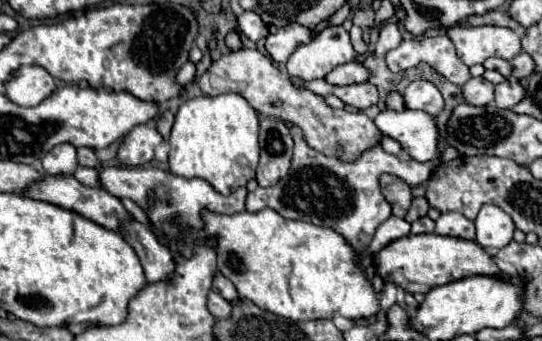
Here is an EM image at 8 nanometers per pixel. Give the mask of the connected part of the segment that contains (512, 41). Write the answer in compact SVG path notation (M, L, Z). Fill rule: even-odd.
M441 26L457 48L457 56L467 64L483 64L487 58L496 56L507 61L521 52L521 40L511 28L501 26Z

